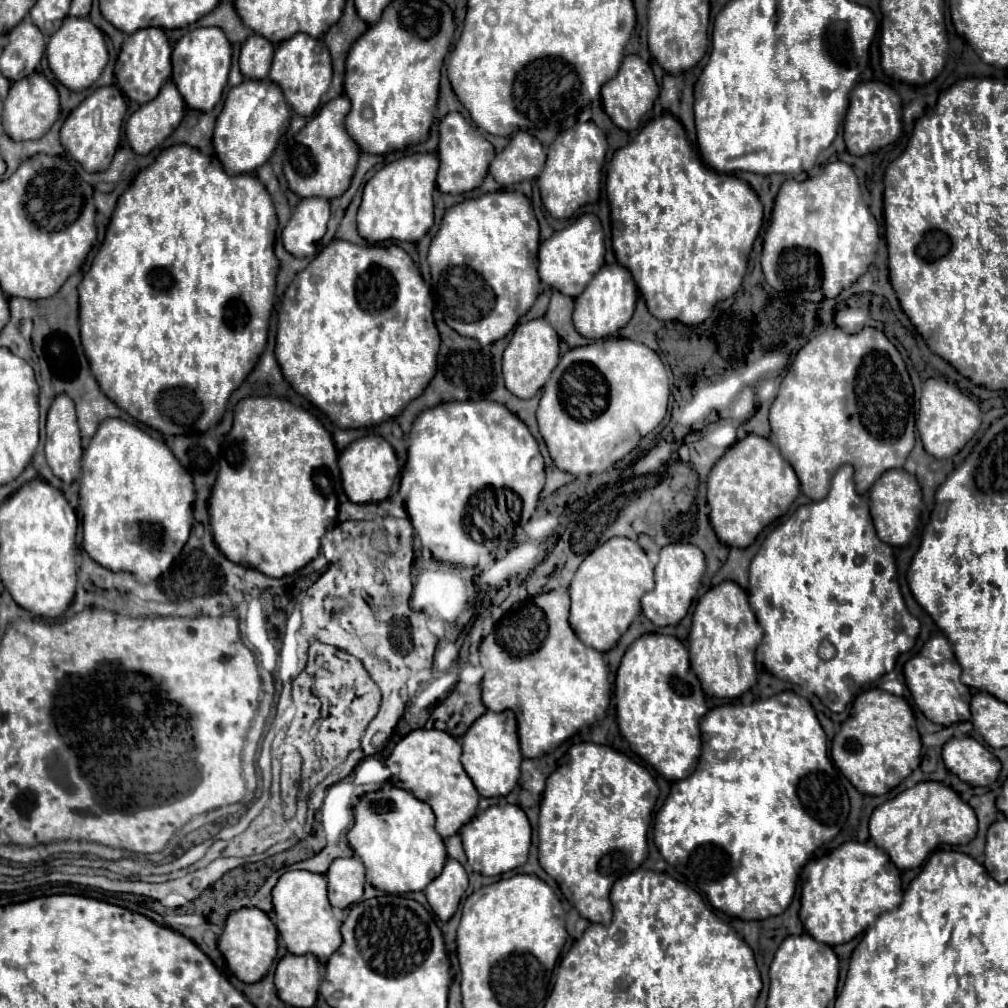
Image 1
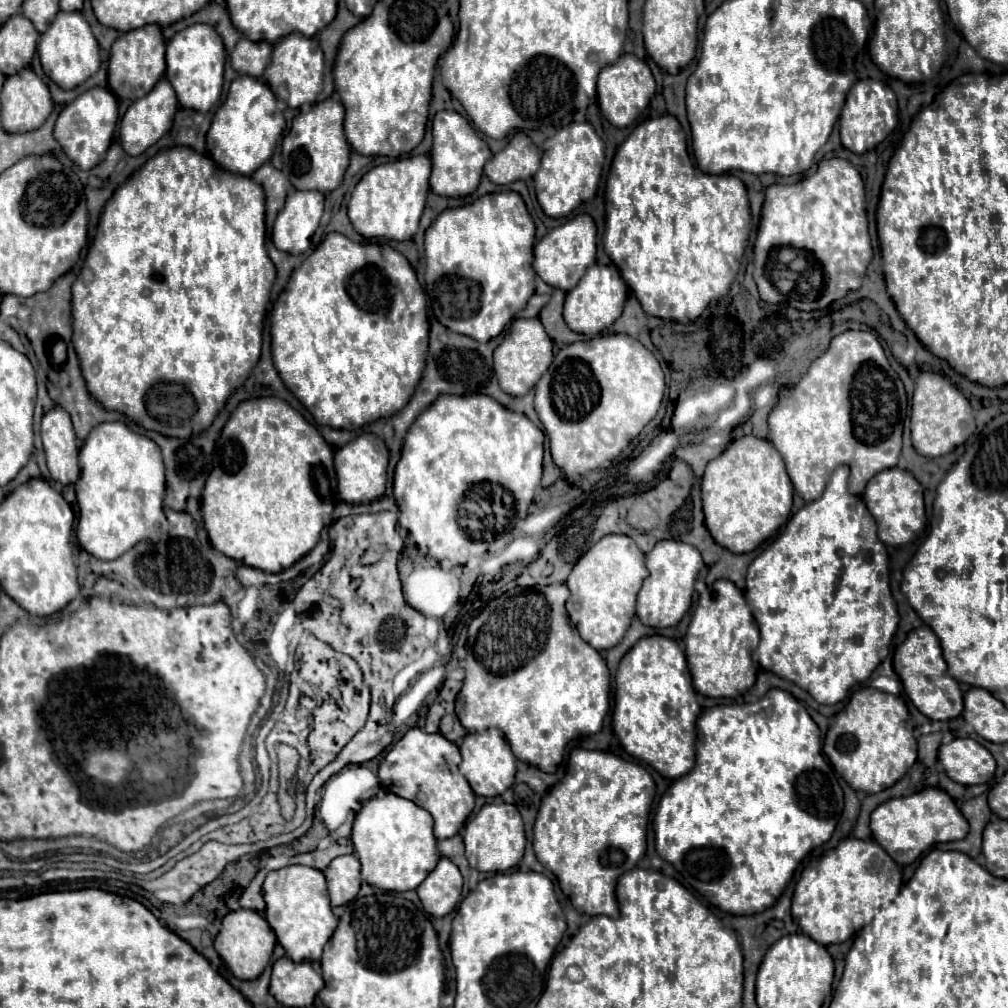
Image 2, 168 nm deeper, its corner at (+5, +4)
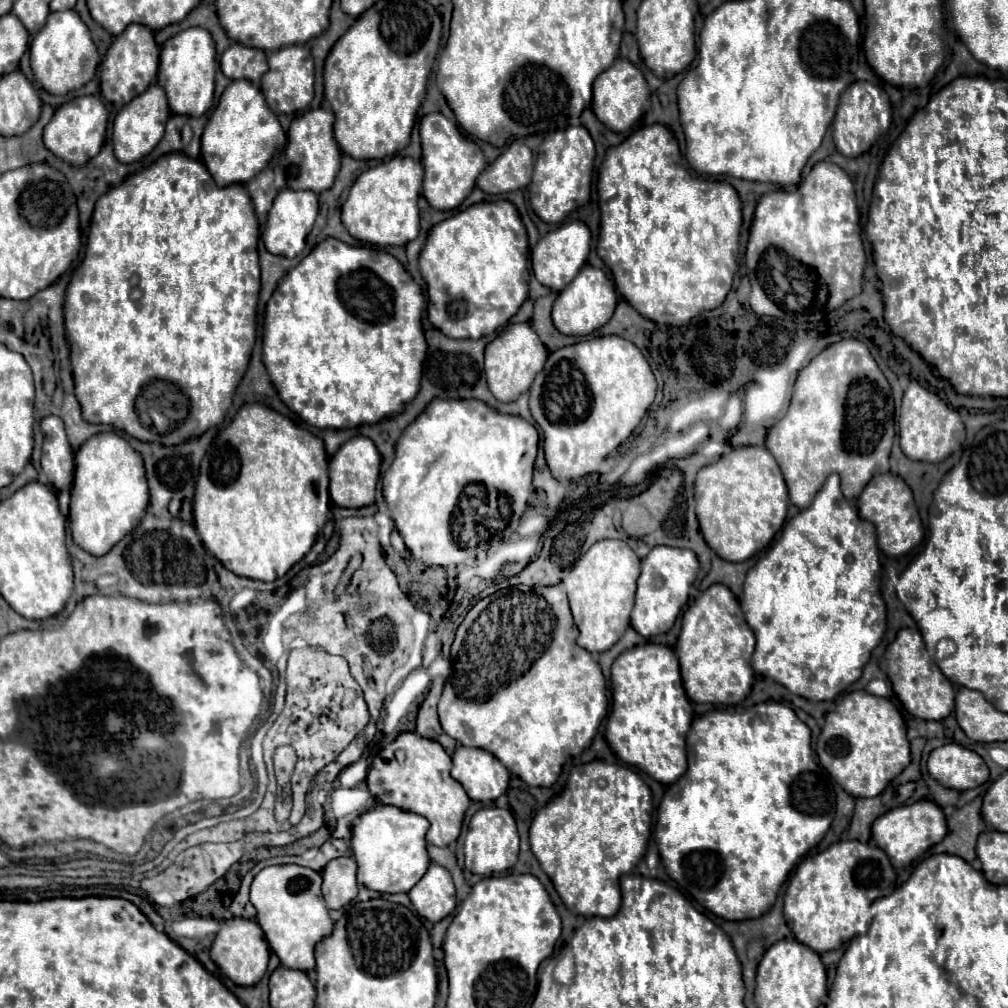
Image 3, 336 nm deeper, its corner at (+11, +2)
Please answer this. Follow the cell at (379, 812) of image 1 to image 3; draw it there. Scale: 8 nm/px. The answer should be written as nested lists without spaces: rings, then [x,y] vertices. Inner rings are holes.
[[[375,804],[369,812],[365,812],[357,826],[353,826],[351,850],[357,860],[357,882],[375,892],[409,892],[427,872],[431,860],[427,854],[425,832],[429,822],[423,816],[413,812],[401,812],[399,808],[387,804]]]

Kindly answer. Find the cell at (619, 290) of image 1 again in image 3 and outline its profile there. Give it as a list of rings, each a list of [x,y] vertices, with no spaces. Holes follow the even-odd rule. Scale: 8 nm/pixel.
[[[583,266],[581,272],[575,276],[575,280],[557,296],[553,304],[553,324],[561,334],[567,336],[587,336],[599,330],[615,312],[617,296],[613,282],[607,278],[607,274],[601,268],[593,266]]]

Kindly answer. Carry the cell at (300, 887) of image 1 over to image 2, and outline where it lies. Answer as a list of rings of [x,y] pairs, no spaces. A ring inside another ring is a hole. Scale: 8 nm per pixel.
[[[287,866],[269,872],[263,884],[265,892],[265,920],[275,930],[279,944],[285,948],[293,962],[319,960],[323,946],[329,942],[337,928],[337,918],[331,912],[327,882],[321,870],[309,866]]]

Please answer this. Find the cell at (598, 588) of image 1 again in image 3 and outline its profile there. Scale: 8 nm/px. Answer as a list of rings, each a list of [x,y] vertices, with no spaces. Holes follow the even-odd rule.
[[[625,540],[595,542],[573,566],[563,586],[569,596],[571,612],[579,628],[577,644],[589,652],[609,650],[629,628],[629,614],[635,604],[637,578],[641,574],[641,560]]]

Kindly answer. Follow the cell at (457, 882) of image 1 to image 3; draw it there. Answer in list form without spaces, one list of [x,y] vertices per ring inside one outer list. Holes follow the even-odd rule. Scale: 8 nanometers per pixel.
[[[439,864],[427,868],[425,876],[409,890],[409,898],[417,914],[433,924],[449,916],[457,906],[453,878]]]

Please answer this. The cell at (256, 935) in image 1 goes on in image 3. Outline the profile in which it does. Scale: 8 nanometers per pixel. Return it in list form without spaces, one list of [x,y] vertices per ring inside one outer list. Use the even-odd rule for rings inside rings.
[[[231,918],[223,922],[211,946],[211,960],[235,984],[255,986],[267,972],[267,962],[269,962],[269,944],[261,932],[261,926],[255,920],[247,920],[247,918]]]

